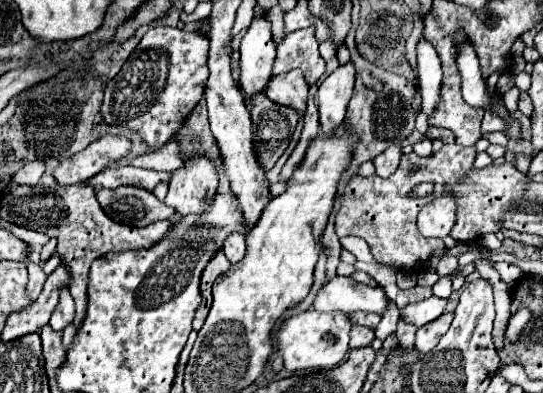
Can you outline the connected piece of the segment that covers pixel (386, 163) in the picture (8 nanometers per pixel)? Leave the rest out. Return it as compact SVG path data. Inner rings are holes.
M388 146L382 154L378 154L378 158L374 158L374 166L376 166L376 174L382 178L388 178L390 174L394 174L394 170L398 168L400 162L400 146Z

